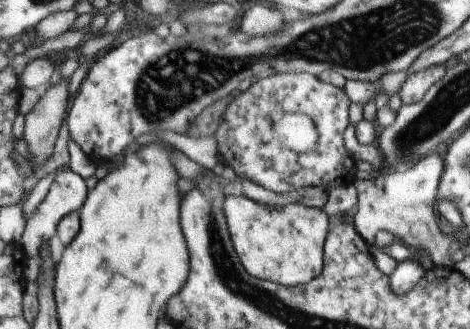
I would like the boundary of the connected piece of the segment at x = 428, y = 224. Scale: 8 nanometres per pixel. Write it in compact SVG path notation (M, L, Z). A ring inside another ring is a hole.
M445 148L428 154L416 165L409 166L401 172L380 171L369 180L354 180L358 192L357 213L354 229L369 245L378 231L395 233L411 249L421 249L428 253L435 266L453 267L449 255L452 235L443 234L437 226L437 212L434 203L438 199L438 190L444 171Z

